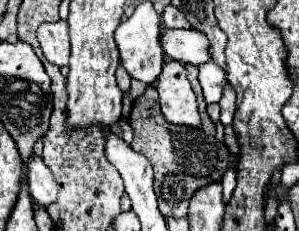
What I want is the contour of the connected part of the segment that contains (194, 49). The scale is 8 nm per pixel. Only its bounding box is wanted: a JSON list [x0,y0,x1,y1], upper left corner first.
[163,30,211,66]

